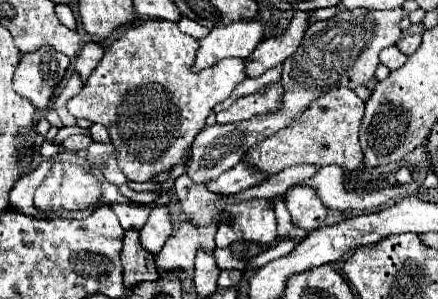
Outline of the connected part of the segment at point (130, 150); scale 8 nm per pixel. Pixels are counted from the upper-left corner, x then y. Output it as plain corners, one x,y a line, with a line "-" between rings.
135,19
133,23
121,27
121,35
109,43
103,59
89,75
81,93
69,99
67,109
73,117
85,117
91,123
101,123
107,127
113,147
117,151
119,167
129,181
139,181
139,183
151,181
153,175
185,163
185,157
189,155
189,147
195,135
205,127
205,119
209,111
217,103
225,101
231,95
231,91
241,81
245,81
247,59
221,59
221,63
215,63
213,67
195,73
193,63
195,63
197,47
199,41
193,39
191,35
181,33
175,21

